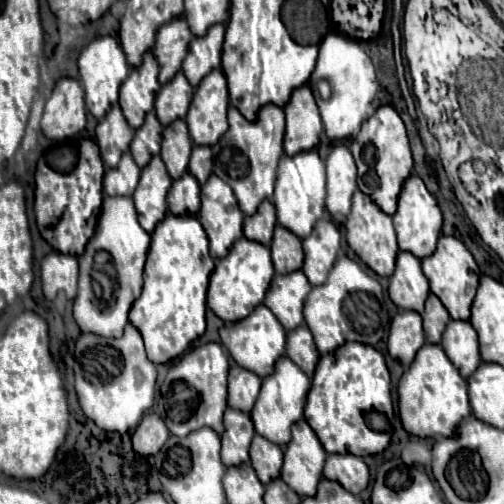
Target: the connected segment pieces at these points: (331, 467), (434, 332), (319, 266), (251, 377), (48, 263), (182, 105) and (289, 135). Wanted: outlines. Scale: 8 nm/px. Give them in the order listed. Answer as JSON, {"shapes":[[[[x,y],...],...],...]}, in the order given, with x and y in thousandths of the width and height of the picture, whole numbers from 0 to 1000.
{"shapes":[[[[653,901],[641,944],[673,956],[700,984],[712,984],[732,960],[732,933],[712,905],[700,901]]],[[[855,583],[847,591],[847,603],[843,603],[843,619],[839,619],[839,651],[843,651],[843,671],[847,679],[859,679],[859,683],[871,683],[875,679],[875,667],[883,659],[883,647],[895,639],[891,631],[891,619],[883,615],[883,607],[875,603],[875,595]]],[[[633,437],[613,472],[601,476],[601,496],[605,496],[601,540],[613,552],[617,567],[637,567],[677,496],[673,456],[657,440]]],[[[478,726],[454,734],[454,810],[494,821],[518,774],[518,750]]],[[[105,500],[81,520],[85,583],[93,595],[109,595],[117,579],[133,591],[153,583],[153,512]]],[[[355,143],[339,163],[331,163],[312,194],[308,194],[308,222],[323,250],[335,250],[351,234],[367,234],[375,218],[375,202],[383,194],[383,175],[375,171],[371,155]]],[[[597,171],[581,183],[565,210],[565,230],[565,306],[589,306],[589,298],[621,298],[633,290],[641,246],[613,171]]]]}

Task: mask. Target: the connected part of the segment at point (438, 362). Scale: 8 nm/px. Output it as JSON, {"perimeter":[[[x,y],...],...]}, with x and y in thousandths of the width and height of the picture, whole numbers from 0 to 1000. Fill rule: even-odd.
{"perimeter":[[[843,683],[808,738],[800,738],[792,766],[792,829],[800,849],[831,869],[855,865],[887,865],[907,853],[907,837],[935,821],[935,802],[927,786],[927,754],[911,742],[911,734],[891,718],[887,702],[875,687]]]}

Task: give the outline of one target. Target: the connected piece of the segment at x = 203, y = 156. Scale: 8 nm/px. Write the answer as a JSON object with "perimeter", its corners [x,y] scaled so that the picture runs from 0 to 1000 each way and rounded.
{"perimeter":[[[383,290],[375,341],[395,357],[395,365],[411,361],[411,353],[419,349],[419,333],[423,333],[419,294],[411,294],[411,290]]]}

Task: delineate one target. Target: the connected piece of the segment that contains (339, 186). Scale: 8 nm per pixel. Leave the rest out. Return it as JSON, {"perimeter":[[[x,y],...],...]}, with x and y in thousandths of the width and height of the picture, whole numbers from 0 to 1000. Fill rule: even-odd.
{"perimeter":[[[669,290],[645,317],[649,329],[649,393],[645,409],[665,437],[688,433],[696,421],[696,389],[708,377],[708,329],[692,294]]]}

